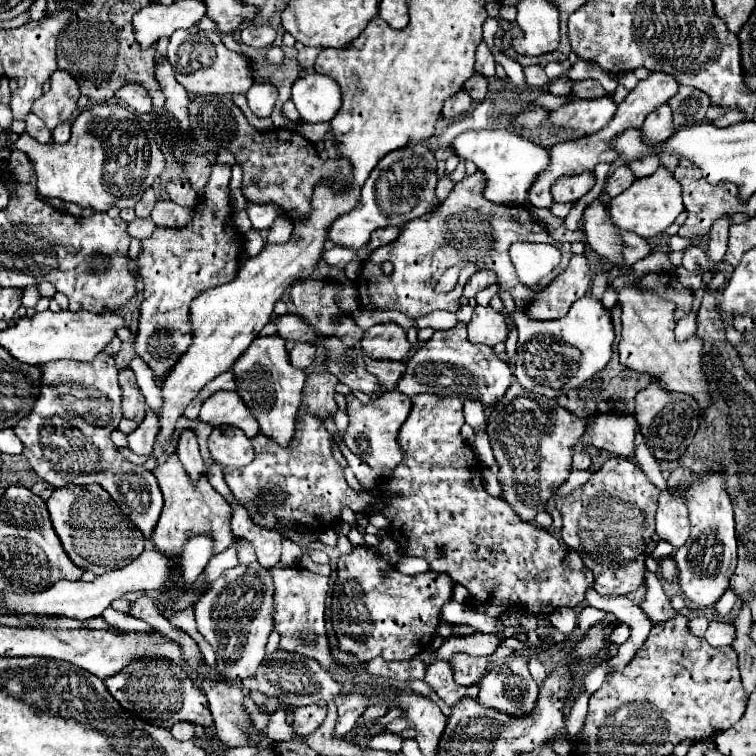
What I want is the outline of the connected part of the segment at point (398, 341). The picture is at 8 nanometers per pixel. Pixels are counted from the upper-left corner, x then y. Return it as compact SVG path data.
M383 322L371 326L361 340L361 348L371 358L387 358L387 360L405 360L409 356L411 344L407 340L405 330L395 322Z

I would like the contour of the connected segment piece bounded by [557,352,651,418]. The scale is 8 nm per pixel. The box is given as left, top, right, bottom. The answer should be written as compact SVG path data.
M615 352L613 360L601 372L597 372L597 376L585 380L579 388L567 390L563 396L557 398L557 404L563 406L565 410L573 412L575 416L581 416L581 418L587 418L589 414L595 414L595 412L627 412L627 414L633 414L635 394L641 388L645 388L649 382L651 382L649 374L637 374L635 370L623 368L619 358L617 358L617 352Z

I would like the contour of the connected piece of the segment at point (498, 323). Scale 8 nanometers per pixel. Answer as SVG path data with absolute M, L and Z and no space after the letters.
M479 304L475 306L473 318L467 324L467 328L469 328L471 342L483 342L489 346L505 342L507 334L509 334L505 316L497 310L493 310L491 306L479 306Z

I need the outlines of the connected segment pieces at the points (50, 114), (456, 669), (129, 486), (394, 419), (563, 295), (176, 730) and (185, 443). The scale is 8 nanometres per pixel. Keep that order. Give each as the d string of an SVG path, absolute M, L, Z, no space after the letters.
M57 70L51 76L51 90L41 96L37 102L33 102L31 110L45 120L47 128L53 132L53 128L65 120L71 118L71 114L77 110L77 98L81 96L77 88L77 80L69 76L65 70Z
M455 654L451 658L451 668L455 682L461 686L471 686L481 680L483 672L489 668L489 660L483 658L473 658L469 654Z
M119 456L119 462L117 466L109 466L109 474L103 478L103 480L97 480L109 494L111 498L117 502L117 506L131 518L131 522L143 532L145 540L151 542L151 534L153 534L153 528L157 526L157 520L159 520L159 514L161 514L161 508L163 508L163 496L161 496L161 490L159 490L159 484L155 480L155 476L143 468L143 466L135 466L135 464L129 464L127 460L123 460Z
M381 392L369 404L361 404L359 398L347 396L347 414L349 414L349 428L345 434L345 442L353 454L363 456L369 468L373 468L379 476L389 476L397 464L403 460L403 452L399 446L399 430L409 416L413 402L409 396L401 392Z
M573 254L567 270L559 274L543 292L533 296L527 316L535 320L553 320L569 312L571 304L591 288L591 266L585 254Z
M177 722L173 728L173 738L175 740L193 740L195 738L195 732L197 732L197 726L193 724L185 724L185 722Z
M185 428L179 432L177 436L177 454L181 464L185 466L187 474L191 476L193 482L197 482L197 478L205 472L203 460L199 456L199 444L197 444L197 436L191 428Z

